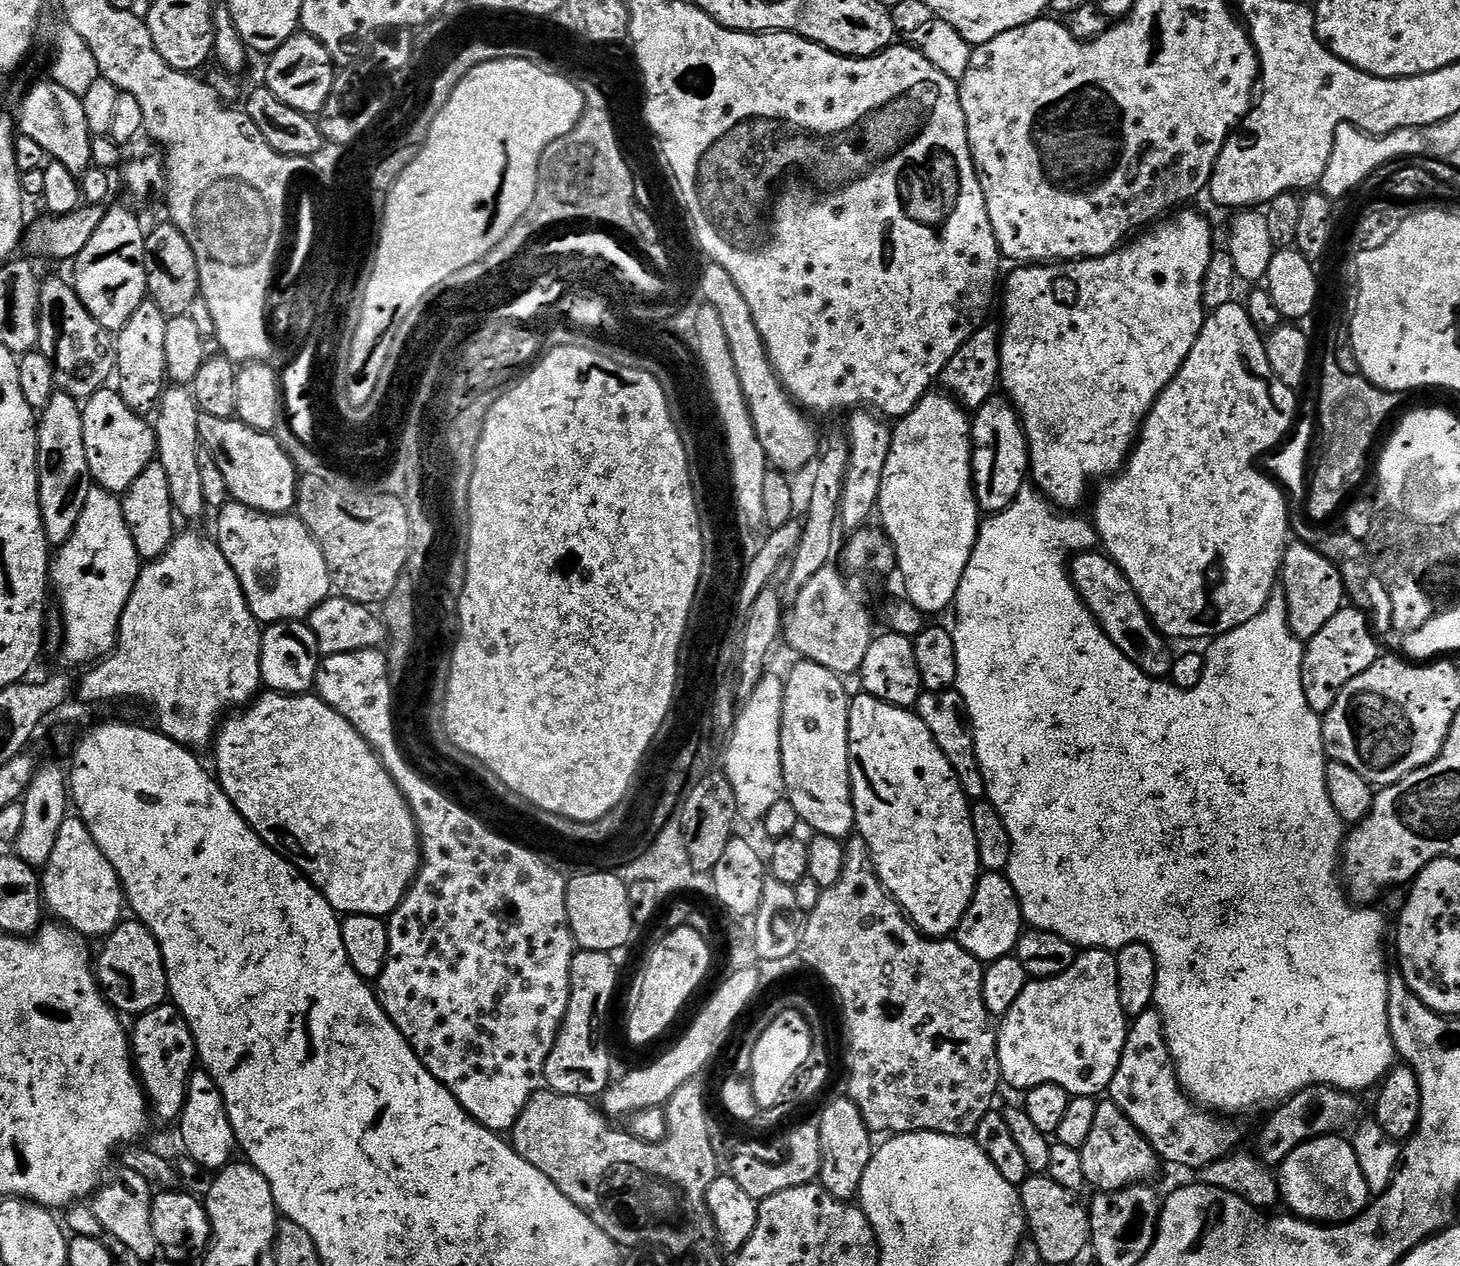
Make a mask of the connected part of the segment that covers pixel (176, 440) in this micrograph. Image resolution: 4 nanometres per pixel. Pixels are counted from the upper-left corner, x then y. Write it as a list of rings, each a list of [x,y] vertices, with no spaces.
[[[168,386],[160,397],[159,412],[160,417],[154,420],[156,454],[162,470],[166,470],[166,479],[170,482],[173,509],[183,519],[185,516],[188,520],[196,520],[206,512],[206,505],[202,498],[202,474],[198,470],[198,454],[202,448],[198,430],[201,408],[195,400],[191,387]]]

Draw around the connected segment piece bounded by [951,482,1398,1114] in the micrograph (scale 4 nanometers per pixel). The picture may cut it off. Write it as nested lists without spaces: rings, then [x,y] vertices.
[[[1026,482],[1026,483],[1025,483],[1025,484],[1024,484],[1024,485],[1023,485],[1023,486],[1022,486],[1022,490],[1018,490],[1018,498],[1017,498],[1017,499],[1016,499],[1016,500],[1015,500],[1015,502],[1013,502],[1013,504],[1011,504],[1011,506],[1010,506],[1010,507],[1009,507],[1009,508],[1007,508],[1007,509],[1006,509],[1006,510],[1002,510],[1002,511],[1001,511],[1001,512],[997,512],[997,513],[995,513],[995,515],[993,515],[993,516],[992,516],[992,517],[991,517],[991,518],[988,518],[988,519],[985,519],[985,520],[984,520],[984,521],[983,521],[983,523],[981,523],[981,526],[980,526],[980,532],[979,532],[979,534],[977,534],[977,535],[976,535],[976,545],[975,545],[975,546],[974,546],[974,550],[973,550],[973,551],[972,551],[972,553],[971,553],[971,554],[970,554],[970,562],[969,562],[969,563],[968,563],[968,565],[967,565],[967,566],[966,566],[966,574],[962,574],[962,582],[961,582],[961,583],[960,583],[960,585],[959,585],[959,586],[958,586],[958,594],[957,594],[957,595],[956,595],[956,602],[955,602],[955,605],[954,605],[954,613],[955,613],[955,612],[956,612],[956,628],[955,628],[955,627],[953,627],[953,628],[952,628],[952,629],[951,629],[951,634],[952,634],[952,637],[953,637],[953,638],[954,638],[954,654],[955,654],[955,655],[956,655],[956,682],[955,682],[955,685],[954,685],[954,688],[955,688],[955,691],[958,691],[958,692],[960,692],[960,693],[961,693],[961,694],[962,694],[962,698],[963,698],[963,699],[964,699],[964,701],[965,701],[965,702],[966,702],[966,710],[967,710],[967,711],[968,711],[968,716],[969,716],[969,717],[970,717],[970,718],[971,718],[971,720],[972,720],[972,733],[973,733],[973,734],[974,734],[974,742],[975,742],[975,743],[976,743],[976,749],[977,749],[977,750],[978,750],[978,766],[979,766],[979,767],[980,767],[980,769],[981,769],[981,770],[982,770],[982,774],[983,774],[983,775],[984,775],[984,791],[985,791],[985,793],[986,793],[986,798],[987,798],[987,800],[989,800],[989,802],[991,802],[991,804],[992,804],[992,805],[993,805],[993,806],[994,806],[994,810],[998,810],[998,814],[1002,814],[1002,822],[1006,822],[1006,830],[1007,830],[1007,831],[1008,831],[1008,833],[1009,833],[1009,834],[1010,834],[1010,842],[1011,842],[1011,843],[1012,843],[1012,850],[1011,850],[1011,852],[1010,852],[1010,862],[1009,862],[1009,863],[1008,863],[1008,866],[1007,866],[1007,869],[1006,869],[1006,875],[1007,875],[1007,877],[1008,877],[1008,881],[1009,881],[1009,882],[1010,882],[1010,886],[1014,886],[1014,894],[1018,894],[1018,902],[1019,902],[1019,903],[1020,903],[1020,909],[1021,909],[1021,910],[1022,910],[1022,914],[1023,914],[1023,915],[1024,915],[1024,923],[1025,923],[1025,925],[1027,925],[1027,927],[1028,927],[1028,928],[1029,928],[1029,929],[1032,929],[1032,930],[1035,930],[1035,931],[1038,931],[1038,932],[1053,932],[1053,933],[1054,933],[1054,934],[1058,934],[1058,935],[1059,935],[1059,936],[1061,936],[1061,937],[1062,937],[1062,938],[1066,938],[1066,942],[1070,942],[1070,943],[1071,943],[1071,944],[1075,944],[1075,945],[1076,945],[1076,947],[1077,947],[1077,949],[1080,949],[1080,950],[1087,950],[1087,949],[1089,949],[1089,948],[1106,948],[1106,949],[1109,949],[1109,950],[1119,950],[1119,949],[1122,949],[1122,948],[1125,948],[1125,947],[1126,947],[1126,946],[1130,946],[1130,945],[1131,945],[1131,944],[1144,944],[1144,945],[1145,945],[1145,946],[1147,946],[1147,948],[1148,948],[1148,949],[1149,949],[1149,950],[1150,950],[1150,951],[1152,951],[1152,953],[1153,953],[1153,954],[1154,954],[1154,958],[1155,958],[1155,959],[1156,959],[1156,999],[1155,999],[1155,1001],[1154,1001],[1154,1008],[1155,1008],[1155,1011],[1157,1011],[1157,1012],[1159,1012],[1159,1013],[1160,1013],[1160,1017],[1161,1017],[1161,1018],[1162,1018],[1162,1022],[1163,1022],[1163,1023],[1164,1023],[1164,1037],[1166,1037],[1166,1039],[1167,1039],[1167,1040],[1168,1040],[1168,1049],[1169,1049],[1169,1050],[1170,1050],[1170,1054],[1171,1054],[1171,1055],[1172,1055],[1172,1061],[1174,1061],[1174,1063],[1176,1063],[1176,1077],[1177,1077],[1177,1078],[1179,1078],[1179,1079],[1180,1079],[1180,1086],[1181,1086],[1181,1088],[1183,1088],[1183,1089],[1184,1089],[1184,1091],[1185,1091],[1185,1092],[1187,1092],[1187,1093],[1188,1093],[1188,1095],[1189,1095],[1189,1097],[1191,1097],[1191,1099],[1193,1099],[1193,1100],[1195,1100],[1195,1101],[1196,1101],[1196,1103],[1197,1103],[1197,1104],[1199,1104],[1199,1105],[1200,1105],[1200,1107],[1202,1107],[1202,1108],[1207,1108],[1207,1109],[1209,1109],[1209,1110],[1211,1110],[1211,1111],[1213,1111],[1213,1112],[1215,1112],[1215,1113],[1217,1113],[1217,1114],[1232,1114],[1232,1113],[1228,1113],[1228,1112],[1252,1112],[1252,1111],[1254,1111],[1254,1110],[1255,1110],[1255,1108],[1264,1108],[1264,1107],[1266,1107],[1266,1108],[1265,1108],[1265,1109],[1267,1109],[1267,1108],[1268,1108],[1268,1107],[1269,1107],[1269,1106],[1276,1106],[1276,1105],[1279,1105],[1279,1104],[1280,1104],[1280,1103],[1281,1103],[1281,1102],[1283,1102],[1283,1101],[1285,1101],[1285,1100],[1287,1100],[1287,1099],[1288,1099],[1288,1097],[1289,1097],[1289,1096],[1292,1096],[1292,1095],[1294,1095],[1294,1094],[1295,1094],[1295,1093],[1296,1093],[1296,1092],[1300,1092],[1300,1091],[1301,1091],[1301,1090],[1303,1090],[1303,1089],[1304,1089],[1304,1088],[1310,1088],[1310,1087],[1313,1087],[1313,1086],[1331,1086],[1331,1087],[1333,1087],[1333,1088],[1340,1088],[1340,1089],[1341,1089],[1341,1090],[1343,1090],[1343,1091],[1344,1091],[1344,1092],[1350,1092],[1350,1093],[1353,1093],[1353,1094],[1360,1094],[1360,1091],[1362,1091],[1362,1090],[1363,1090],[1363,1088],[1368,1088],[1368,1087],[1370,1087],[1370,1086],[1371,1086],[1371,1084],[1373,1084],[1373,1086],[1376,1086],[1376,1085],[1379,1085],[1379,1084],[1380,1084],[1380,1083],[1381,1083],[1381,1081],[1383,1081],[1383,1079],[1384,1079],[1384,1077],[1385,1077],[1385,1076],[1387,1076],[1387,1074],[1388,1074],[1388,1072],[1389,1072],[1389,1070],[1391,1070],[1391,1069],[1392,1069],[1392,1067],[1393,1067],[1393,1066],[1394,1066],[1394,1065],[1395,1065],[1395,1064],[1396,1064],[1396,1063],[1397,1063],[1397,1060],[1398,1060],[1398,1057],[1397,1057],[1397,1054],[1396,1054],[1396,1047],[1395,1047],[1395,1046],[1394,1046],[1394,1042],[1393,1042],[1393,1041],[1392,1041],[1392,1035],[1391,1035],[1391,1034],[1390,1034],[1390,1026],[1389,1026],[1389,1025],[1388,1025],[1388,978],[1389,978],[1389,975],[1390,975],[1390,967],[1389,967],[1389,968],[1388,968],[1388,964],[1387,964],[1387,962],[1386,962],[1386,961],[1384,961],[1384,952],[1383,952],[1383,948],[1384,948],[1384,931],[1386,931],[1386,930],[1387,930],[1387,928],[1388,928],[1388,924],[1387,924],[1387,922],[1386,922],[1386,921],[1384,921],[1384,916],[1383,916],[1383,914],[1382,914],[1382,913],[1380,913],[1380,912],[1379,912],[1379,910],[1378,910],[1378,909],[1379,909],[1379,907],[1376,907],[1376,906],[1361,906],[1361,905],[1360,905],[1360,904],[1359,904],[1359,903],[1356,903],[1356,902],[1354,902],[1354,901],[1353,901],[1353,899],[1352,899],[1352,897],[1351,897],[1351,896],[1349,896],[1349,895],[1348,895],[1348,893],[1347,893],[1347,891],[1346,891],[1346,885],[1345,885],[1345,883],[1344,883],[1344,881],[1343,881],[1343,879],[1342,879],[1342,876],[1341,876],[1341,872],[1342,872],[1342,849],[1343,849],[1343,846],[1344,846],[1344,842],[1345,842],[1345,839],[1346,839],[1346,825],[1345,825],[1345,822],[1344,822],[1344,819],[1342,819],[1342,817],[1341,817],[1341,816],[1340,816],[1340,811],[1338,811],[1338,809],[1336,809],[1336,803],[1335,803],[1335,802],[1334,802],[1334,801],[1333,801],[1333,800],[1332,800],[1332,799],[1331,799],[1331,798],[1330,798],[1330,790],[1329,790],[1329,789],[1328,789],[1328,783],[1327,783],[1327,782],[1326,782],[1326,770],[1327,770],[1327,769],[1328,769],[1328,766],[1329,766],[1329,763],[1330,763],[1330,757],[1329,757],[1329,755],[1328,755],[1328,751],[1327,751],[1327,750],[1326,750],[1326,749],[1324,749],[1324,721],[1323,721],[1323,719],[1322,719],[1322,716],[1321,716],[1321,713],[1319,713],[1319,712],[1315,712],[1315,711],[1314,711],[1314,709],[1313,709],[1313,708],[1312,708],[1312,707],[1311,707],[1311,706],[1310,706],[1310,702],[1309,702],[1309,701],[1308,701],[1308,699],[1307,699],[1307,698],[1306,698],[1306,690],[1304,690],[1304,689],[1303,689],[1303,688],[1302,688],[1302,658],[1303,658],[1303,657],[1304,657],[1304,649],[1305,649],[1305,647],[1306,647],[1306,644],[1305,644],[1305,641],[1303,641],[1303,640],[1300,640],[1300,639],[1299,639],[1299,638],[1297,638],[1297,636],[1295,636],[1295,635],[1294,635],[1294,633],[1293,633],[1293,632],[1292,632],[1292,624],[1291,624],[1291,622],[1290,622],[1290,621],[1289,621],[1289,620],[1288,620],[1288,602],[1287,602],[1287,600],[1286,600],[1286,598],[1285,598],[1285,597],[1284,597],[1284,594],[1283,594],[1283,591],[1280,591],[1280,590],[1277,590],[1277,591],[1275,591],[1275,592],[1273,592],[1273,594],[1272,594],[1272,596],[1271,596],[1271,598],[1270,598],[1270,599],[1269,599],[1269,600],[1268,600],[1268,601],[1267,601],[1267,602],[1266,602],[1266,606],[1265,606],[1265,607],[1264,607],[1264,609],[1262,609],[1262,610],[1261,610],[1261,611],[1260,611],[1260,612],[1259,612],[1259,613],[1258,613],[1258,614],[1254,614],[1254,618],[1250,618],[1250,622],[1242,622],[1242,626],[1238,626],[1238,627],[1237,627],[1237,628],[1235,628],[1235,629],[1234,629],[1234,630],[1230,630],[1230,631],[1229,631],[1229,632],[1227,632],[1227,633],[1226,633],[1226,634],[1222,634],[1222,635],[1221,635],[1221,636],[1218,636],[1218,637],[1215,637],[1215,639],[1213,639],[1213,640],[1212,640],[1212,641],[1211,641],[1211,643],[1209,643],[1209,644],[1212,644],[1212,645],[1210,645],[1210,646],[1209,646],[1209,648],[1206,648],[1206,659],[1205,659],[1205,662],[1204,662],[1204,677],[1203,677],[1203,678],[1202,678],[1202,682],[1201,682],[1201,683],[1200,683],[1200,684],[1199,684],[1199,685],[1198,685],[1198,686],[1194,686],[1194,687],[1193,687],[1193,688],[1180,688],[1180,687],[1178,687],[1178,686],[1177,686],[1177,685],[1176,685],[1176,684],[1173,684],[1173,683],[1171,683],[1171,682],[1169,682],[1169,681],[1168,681],[1168,680],[1167,680],[1167,679],[1164,679],[1164,678],[1157,678],[1157,677],[1154,677],[1154,676],[1151,676],[1151,675],[1150,675],[1150,674],[1146,674],[1146,673],[1145,673],[1145,672],[1143,672],[1143,671],[1142,671],[1142,670],[1140,670],[1140,669],[1139,669],[1139,668],[1138,668],[1138,666],[1136,666],[1136,665],[1135,665],[1135,664],[1134,664],[1134,662],[1132,662],[1132,661],[1131,661],[1131,660],[1130,660],[1130,658],[1126,658],[1126,654],[1124,654],[1124,653],[1123,653],[1123,652],[1122,652],[1122,650],[1118,650],[1118,646],[1114,646],[1114,642],[1110,642],[1110,638],[1109,638],[1109,637],[1108,637],[1108,636],[1107,636],[1107,634],[1105,634],[1105,633],[1104,633],[1104,632],[1103,632],[1103,630],[1102,630],[1102,629],[1101,629],[1101,628],[1100,628],[1100,623],[1099,623],[1099,622],[1098,622],[1098,621],[1096,621],[1096,619],[1094,619],[1094,617],[1092,617],[1092,611],[1091,611],[1091,610],[1089,610],[1089,608],[1088,608],[1088,607],[1087,607],[1087,606],[1086,606],[1086,605],[1084,605],[1084,599],[1083,599],[1083,598],[1081,598],[1081,597],[1080,597],[1080,592],[1079,592],[1079,591],[1078,591],[1078,589],[1076,589],[1076,585],[1075,585],[1075,584],[1073,584],[1073,582],[1072,582],[1072,578],[1071,578],[1071,575],[1070,575],[1070,572],[1069,572],[1069,569],[1068,569],[1068,568],[1067,568],[1067,567],[1066,567],[1066,565],[1067,565],[1067,564],[1068,564],[1068,563],[1069,563],[1069,560],[1070,560],[1070,557],[1071,557],[1071,556],[1072,556],[1072,555],[1073,555],[1073,554],[1079,554],[1079,553],[1081,553],[1081,552],[1087,552],[1087,551],[1089,551],[1089,548],[1090,548],[1090,544],[1088,544],[1088,540],[1093,540],[1093,541],[1095,541],[1095,540],[1096,540],[1096,539],[1097,539],[1097,534],[1096,534],[1096,529],[1095,529],[1095,527],[1093,527],[1093,525],[1092,525],[1092,524],[1091,524],[1091,523],[1089,523],[1089,521],[1088,521],[1088,524],[1087,524],[1087,522],[1086,522],[1086,521],[1084,521],[1084,520],[1078,520],[1078,519],[1077,519],[1077,518],[1076,518],[1076,517],[1074,517],[1074,516],[1076,516],[1076,515],[1074,515],[1074,514],[1065,514],[1065,513],[1064,513],[1064,512],[1063,512],[1063,511],[1060,511],[1060,510],[1057,510],[1057,509],[1056,509],[1056,508],[1055,508],[1055,507],[1054,507],[1054,505],[1053,505],[1053,503],[1052,503],[1052,501],[1051,501],[1051,500],[1049,500],[1049,499],[1047,499],[1047,498],[1045,498],[1045,497],[1044,497],[1044,496],[1043,496],[1043,494],[1042,494],[1042,493],[1041,493],[1041,492],[1040,492],[1040,490],[1039,490],[1039,488],[1037,488],[1037,487],[1035,487],[1035,486],[1033,486],[1033,485],[1032,485],[1032,484],[1031,484],[1031,483],[1028,483],[1028,482]]]

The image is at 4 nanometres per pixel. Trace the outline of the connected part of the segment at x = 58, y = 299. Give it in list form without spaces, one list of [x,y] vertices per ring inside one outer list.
[[[45,279],[41,283],[38,334],[39,351],[52,361],[52,366],[56,369],[56,387],[59,391],[83,402],[113,379],[116,371],[113,333],[94,322],[90,310],[82,306],[75,287],[69,281],[67,284],[64,280]]]

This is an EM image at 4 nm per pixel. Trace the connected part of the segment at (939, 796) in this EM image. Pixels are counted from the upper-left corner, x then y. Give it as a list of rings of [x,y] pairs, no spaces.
[[[861,694],[851,697],[848,722],[848,769],[852,779],[852,801],[856,811],[856,832],[870,846],[872,864],[876,868],[880,881],[884,883],[889,894],[900,903],[905,916],[929,938],[948,938],[955,933],[956,928],[962,922],[970,902],[974,898],[976,883],[979,882],[982,869],[980,866],[980,851],[978,850],[978,838],[974,834],[974,822],[972,821],[972,804],[967,794],[962,790],[960,779],[950,766],[946,754],[934,742],[930,730],[926,730],[926,722],[922,722],[915,711],[906,708],[895,708],[892,704],[882,702],[878,698]]]

